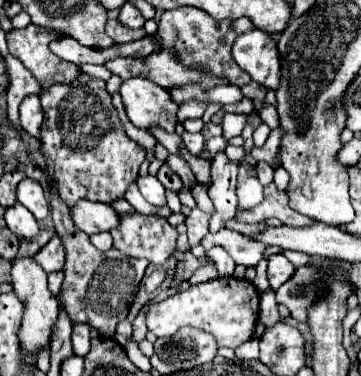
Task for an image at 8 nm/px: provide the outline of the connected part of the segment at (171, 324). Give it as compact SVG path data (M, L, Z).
M223 276L209 282L189 286L157 304L151 304L147 312L147 328L163 338L175 334L183 326L199 328L215 336L217 346L227 346L231 350L239 348L255 334L255 324L259 316L259 292L249 280L239 280L235 276Z

